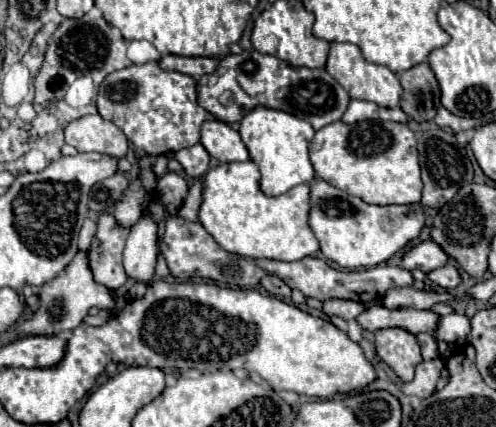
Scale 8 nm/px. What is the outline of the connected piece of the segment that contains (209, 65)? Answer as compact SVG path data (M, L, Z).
M165 54L159 64L165 70L179 70L183 74L191 74L193 78L201 78L205 74L211 74L217 68L217 58L207 58L207 56L175 56L175 54Z

